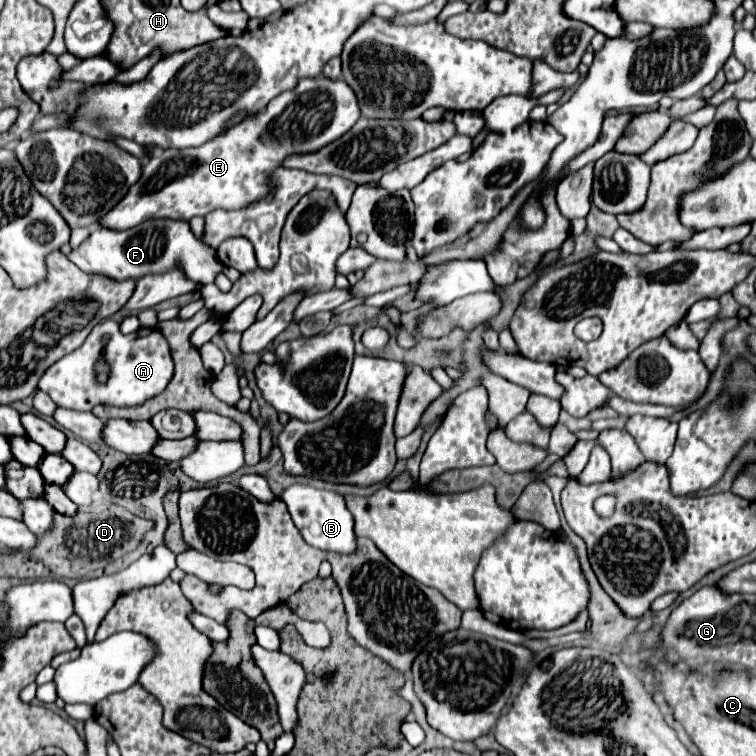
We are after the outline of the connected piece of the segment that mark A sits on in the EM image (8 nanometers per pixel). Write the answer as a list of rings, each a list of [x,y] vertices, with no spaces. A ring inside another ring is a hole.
[[[107,318],[105,322],[97,324],[81,348],[75,352],[63,356],[57,360],[39,380],[39,390],[47,392],[53,402],[57,402],[61,408],[75,408],[81,412],[91,412],[99,404],[117,406],[117,408],[137,408],[145,404],[145,400],[151,400],[153,396],[159,396],[167,384],[173,378],[173,358],[167,338],[157,330],[139,328],[133,334],[121,334],[119,324],[113,318]],[[109,334],[111,340],[107,346],[101,344],[101,336]],[[99,360],[105,360],[109,366],[107,382],[97,380],[95,364]]]

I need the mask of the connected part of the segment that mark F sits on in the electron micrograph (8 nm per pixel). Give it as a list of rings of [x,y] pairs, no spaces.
[[[147,220],[135,228],[117,232],[105,226],[97,226],[95,232],[69,254],[69,260],[75,262],[87,274],[101,274],[111,280],[139,280],[147,274],[163,274],[181,266],[185,276],[195,284],[211,284],[215,276],[223,270],[217,260],[217,252],[197,240],[189,228],[189,222],[183,220]]]

